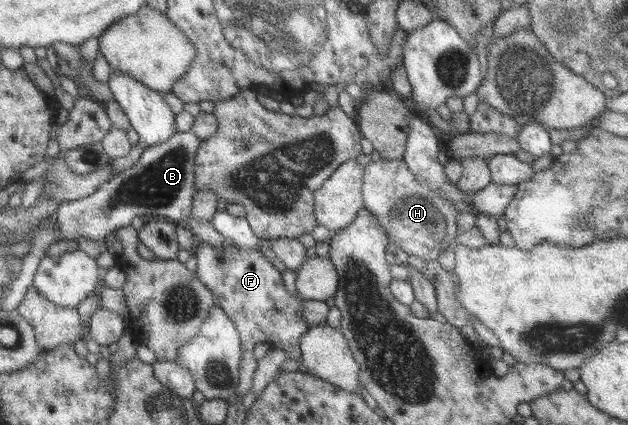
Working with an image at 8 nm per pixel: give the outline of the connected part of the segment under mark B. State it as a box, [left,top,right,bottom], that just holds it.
[56,130,202,243]

